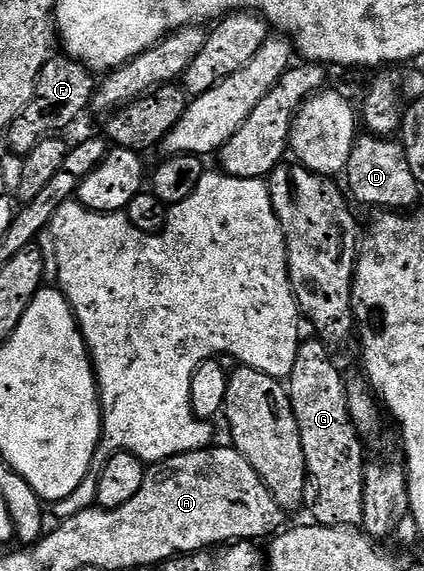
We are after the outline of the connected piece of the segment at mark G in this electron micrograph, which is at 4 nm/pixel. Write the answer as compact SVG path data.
M319 339L303 340L296 351L296 363L288 378L288 392L296 423L300 427L300 443L306 460L306 490L304 491L304 509L310 512L315 522L328 527L361 526L364 515L364 485L368 458L362 450L364 444L358 429L354 426L352 415L348 411L346 381L338 370L336 362L330 358L332 349Z

